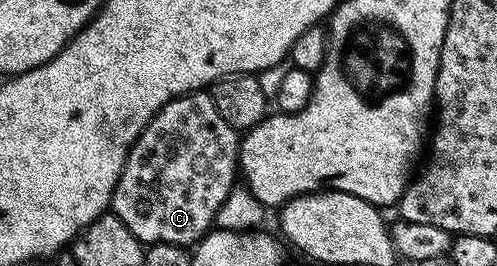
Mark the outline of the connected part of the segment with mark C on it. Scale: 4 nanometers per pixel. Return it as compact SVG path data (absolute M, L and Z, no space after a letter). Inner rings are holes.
M192 92L162 106L127 154L125 168L115 185L110 209L144 244L177 244L194 247L215 226L215 217L225 196L237 185L240 135L225 124L213 108L210 93Z

